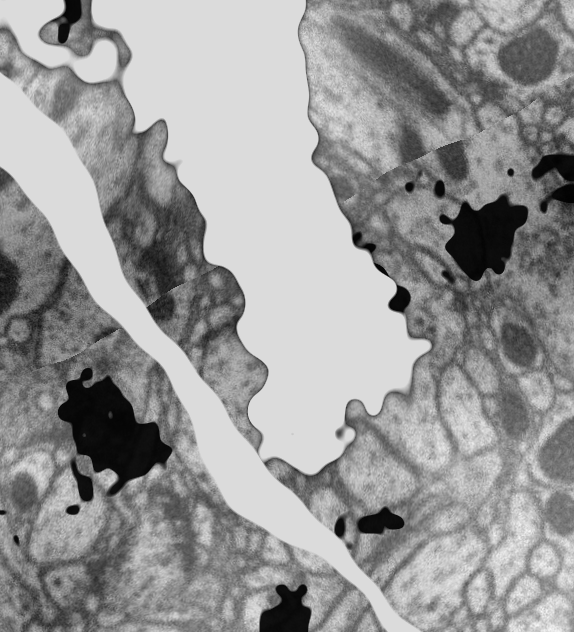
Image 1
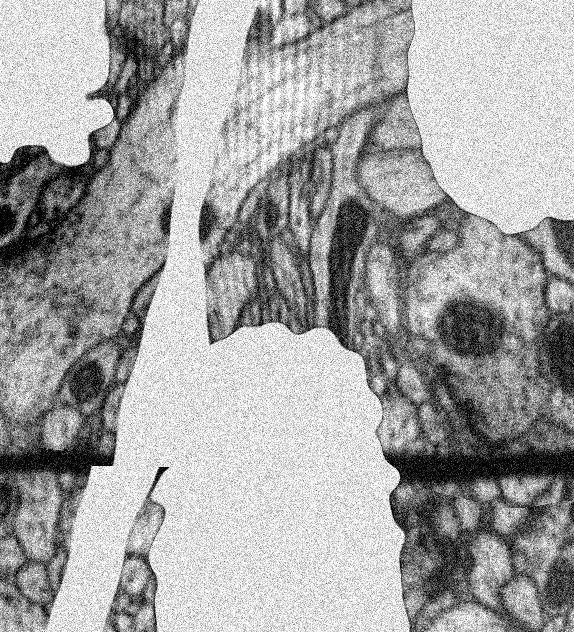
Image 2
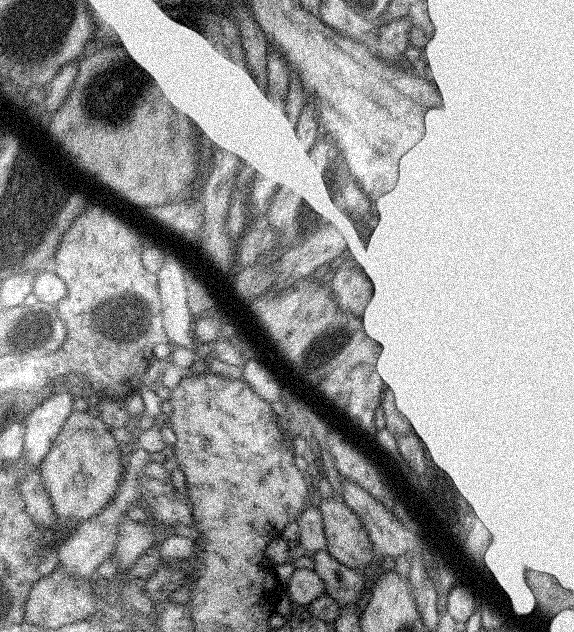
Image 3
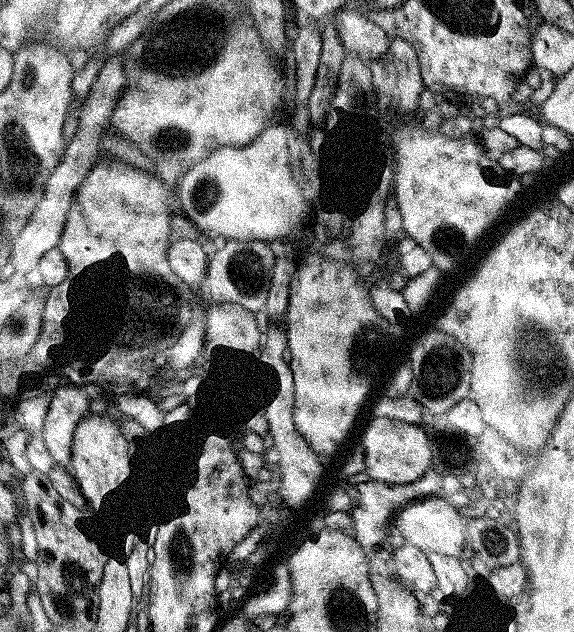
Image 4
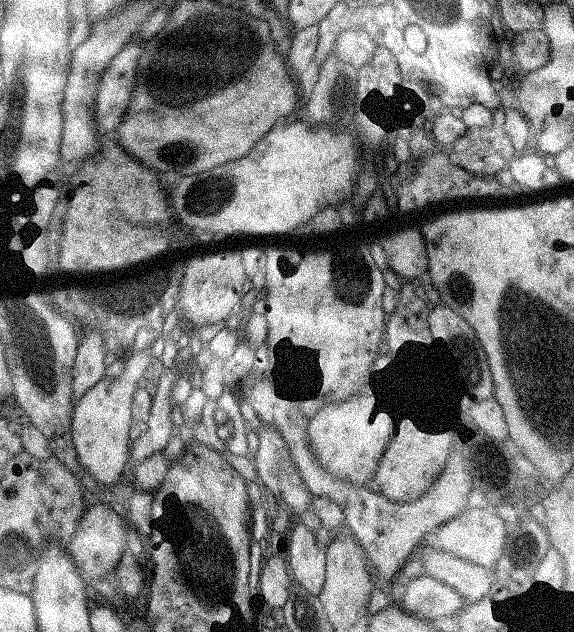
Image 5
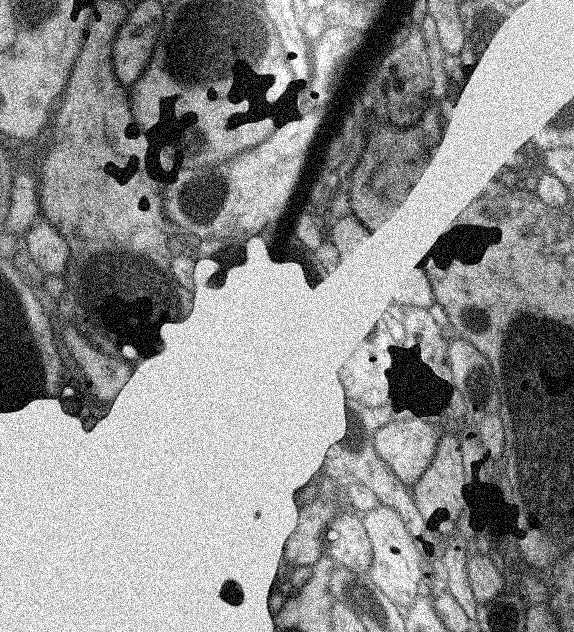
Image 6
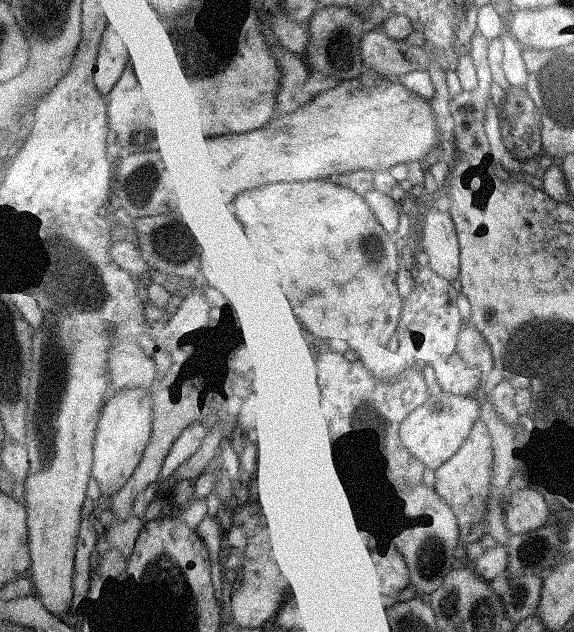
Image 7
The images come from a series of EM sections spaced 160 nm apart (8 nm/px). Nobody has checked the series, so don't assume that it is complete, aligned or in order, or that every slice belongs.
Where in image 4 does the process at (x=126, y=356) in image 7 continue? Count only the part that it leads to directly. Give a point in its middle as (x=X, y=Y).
(x=71, y=405)

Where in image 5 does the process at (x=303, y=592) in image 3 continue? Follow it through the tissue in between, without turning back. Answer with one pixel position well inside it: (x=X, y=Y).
(x=275, y=584)

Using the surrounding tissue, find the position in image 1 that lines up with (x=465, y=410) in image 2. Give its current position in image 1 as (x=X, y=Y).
(x=146, y=385)

